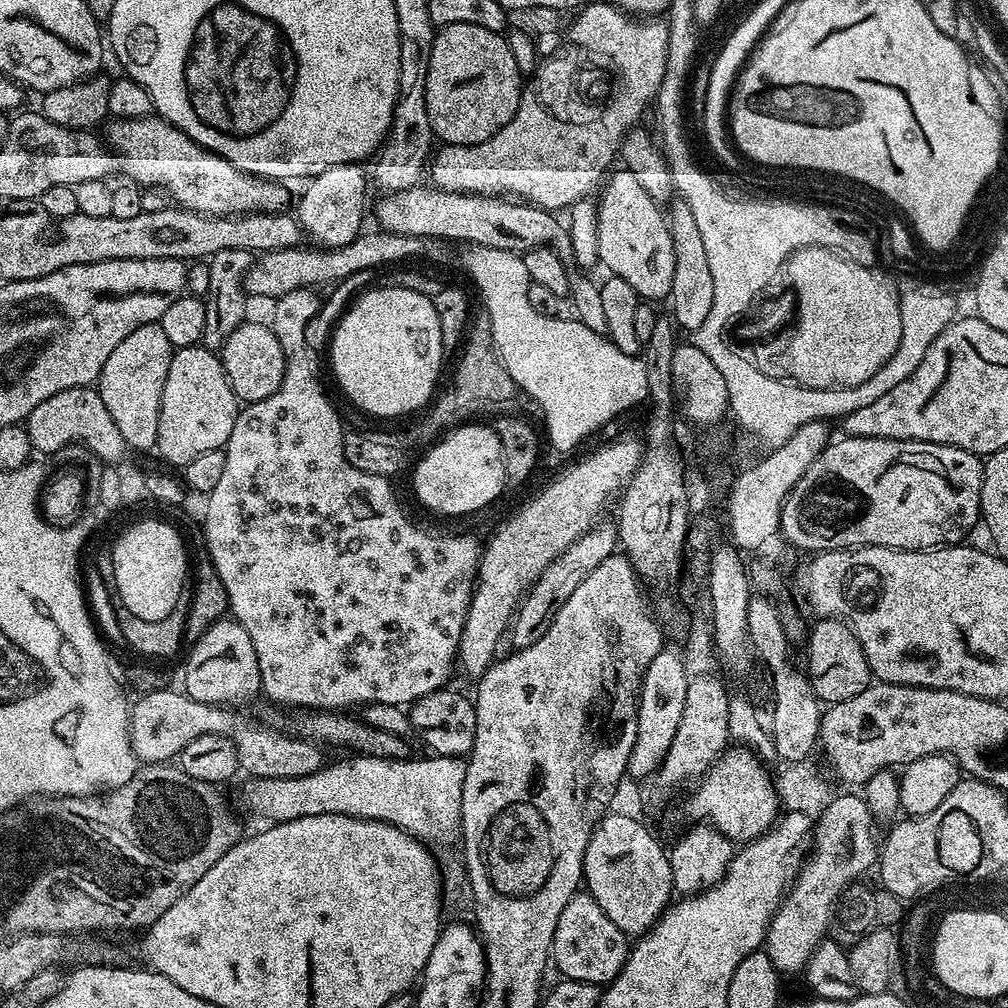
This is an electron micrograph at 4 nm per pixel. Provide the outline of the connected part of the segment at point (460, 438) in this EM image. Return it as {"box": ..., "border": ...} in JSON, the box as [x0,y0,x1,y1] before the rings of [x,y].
{"box":[412,422,506,516],"border":[[[465,422],[459,427],[452,428],[451,431],[447,433],[447,435],[436,440],[435,443],[433,443],[431,447],[429,447],[427,451],[423,453],[425,456],[422,457],[421,460],[416,464],[416,473],[414,473],[412,476],[412,484],[414,487],[416,487],[416,496],[432,512],[441,512],[441,514],[444,516],[468,516],[471,514],[471,512],[476,512],[479,510],[479,508],[484,508],[487,506],[487,504],[494,503],[495,500],[499,498],[500,491],[502,491],[503,488],[506,488],[504,467],[502,466],[502,446],[496,437],[496,429],[495,427],[489,425],[487,428],[487,426],[484,424],[474,423],[478,422]]]}

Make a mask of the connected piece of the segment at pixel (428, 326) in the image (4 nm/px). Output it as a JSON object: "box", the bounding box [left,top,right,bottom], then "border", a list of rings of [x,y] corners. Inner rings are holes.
{"box":[330,286,442,416],"border":[[[376,286],[365,291],[336,324],[330,339],[332,372],[341,390],[362,411],[372,416],[404,416],[407,412],[416,414],[433,399],[438,388],[436,379],[442,376],[437,367],[441,337],[442,326],[438,326],[438,314],[432,305],[431,296],[423,296],[405,288]]]}

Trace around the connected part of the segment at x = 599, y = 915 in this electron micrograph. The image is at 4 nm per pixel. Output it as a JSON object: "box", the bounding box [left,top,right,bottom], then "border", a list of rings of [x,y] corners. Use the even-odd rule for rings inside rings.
{"box":[550,891,629,986],"border":[[[577,891],[570,902],[566,902],[554,930],[550,957],[551,963],[560,971],[559,975],[563,979],[607,986],[622,970],[629,951],[629,937],[618,930],[618,926],[614,926],[610,918],[606,918],[602,906],[598,906],[598,902],[594,902],[587,891]]]}

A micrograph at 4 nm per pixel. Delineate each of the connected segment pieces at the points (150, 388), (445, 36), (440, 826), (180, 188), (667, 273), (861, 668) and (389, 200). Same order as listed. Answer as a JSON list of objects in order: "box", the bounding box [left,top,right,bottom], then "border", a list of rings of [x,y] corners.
[{"box":[98,323,174,452],"border":[[[159,323],[138,326],[134,334],[126,334],[118,347],[106,358],[106,366],[102,366],[98,391],[102,402],[106,402],[106,410],[110,410],[110,418],[114,418],[114,426],[118,426],[118,434],[122,434],[125,445],[129,449],[137,448],[140,452],[152,452],[158,438],[158,418],[162,406],[162,390],[166,386],[166,370],[170,370],[174,349],[170,338],[162,334]]]},{"box":[426,22,522,144],"border":[[[466,22],[445,24],[434,38],[434,50],[430,50],[430,70],[426,74],[426,114],[430,114],[430,126],[435,139],[444,144],[481,144],[516,116],[522,73],[507,39],[494,30],[482,26],[470,26]]]},{"box":[240,754,468,846],"border":[[[352,754],[347,757],[349,760],[336,760],[333,764],[331,761],[331,763],[318,769],[314,774],[306,774],[302,778],[245,779],[244,789],[241,790],[240,796],[244,799],[244,808],[246,811],[253,812],[256,816],[265,816],[268,822],[281,824],[287,820],[306,818],[314,814],[342,814],[343,816],[353,816],[359,820],[380,820],[384,824],[393,824],[394,826],[398,826],[403,832],[408,832],[411,836],[416,837],[416,839],[424,841],[425,844],[435,846],[435,844],[444,844],[452,835],[457,835],[460,827],[460,811],[462,810],[462,782],[466,782],[466,770],[468,769],[468,765],[458,756],[438,756],[432,754],[429,755],[429,757],[429,760],[415,760],[415,758],[387,760],[386,758],[374,758],[373,756]]]},{"box":[106,114,289,216],"border":[[[153,114],[133,120],[113,119],[107,125],[106,144],[117,157],[118,168],[125,172],[131,183],[152,188],[165,188],[181,208],[189,208],[203,216],[243,216],[245,212],[282,212],[289,207],[288,192],[283,183],[262,176],[251,176],[235,168],[226,158],[208,152],[201,144],[194,142],[182,130]]]},{"box":[596,170,674,301],"border":[[[627,170],[614,172],[603,181],[604,193],[598,196],[596,206],[600,264],[608,267],[611,275],[626,278],[626,282],[634,286],[637,296],[645,301],[664,300],[671,294],[674,279],[674,242],[665,209],[646,192],[634,173]]]},{"box":[806,618,874,705],"border":[[[820,618],[815,623],[808,636],[806,675],[816,699],[829,705],[862,694],[862,690],[873,683],[874,677],[858,638],[843,620]]]},{"box":[376,186,573,265],"border":[[[417,186],[410,190],[389,192],[379,197],[376,204],[376,220],[381,229],[386,232],[397,232],[400,236],[423,236],[430,240],[461,240],[464,246],[477,248],[493,248],[523,254],[532,248],[552,248],[558,258],[566,265],[573,263],[572,243],[567,227],[562,223],[555,211],[538,208],[535,204],[517,202],[512,198],[496,196],[472,196],[468,192],[443,192],[435,186]]]}]

